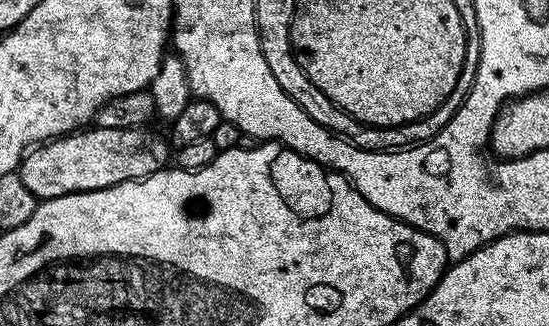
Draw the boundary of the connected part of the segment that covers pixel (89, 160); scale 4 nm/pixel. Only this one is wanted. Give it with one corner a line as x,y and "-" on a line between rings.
94,125
59,135
57,139
27,150
16,173
39,201
81,191
99,191
129,179
143,179
163,170
169,164
166,162
172,159
171,144
163,136
162,140
146,130
150,129
108,129

